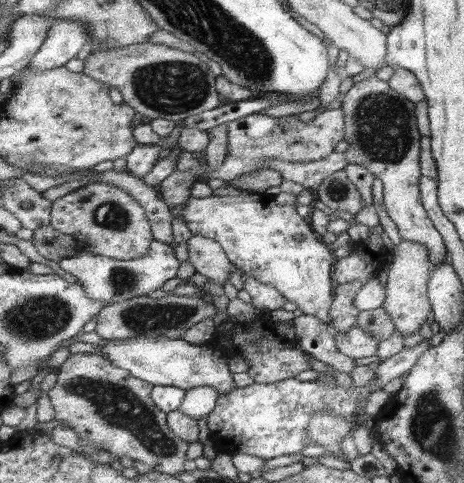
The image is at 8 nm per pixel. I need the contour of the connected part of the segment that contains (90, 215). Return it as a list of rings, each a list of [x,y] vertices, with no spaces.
[[[90,182],[54,201],[51,225],[73,236],[82,250],[113,259],[135,259],[145,255],[154,241],[147,210],[128,191],[116,185]]]

